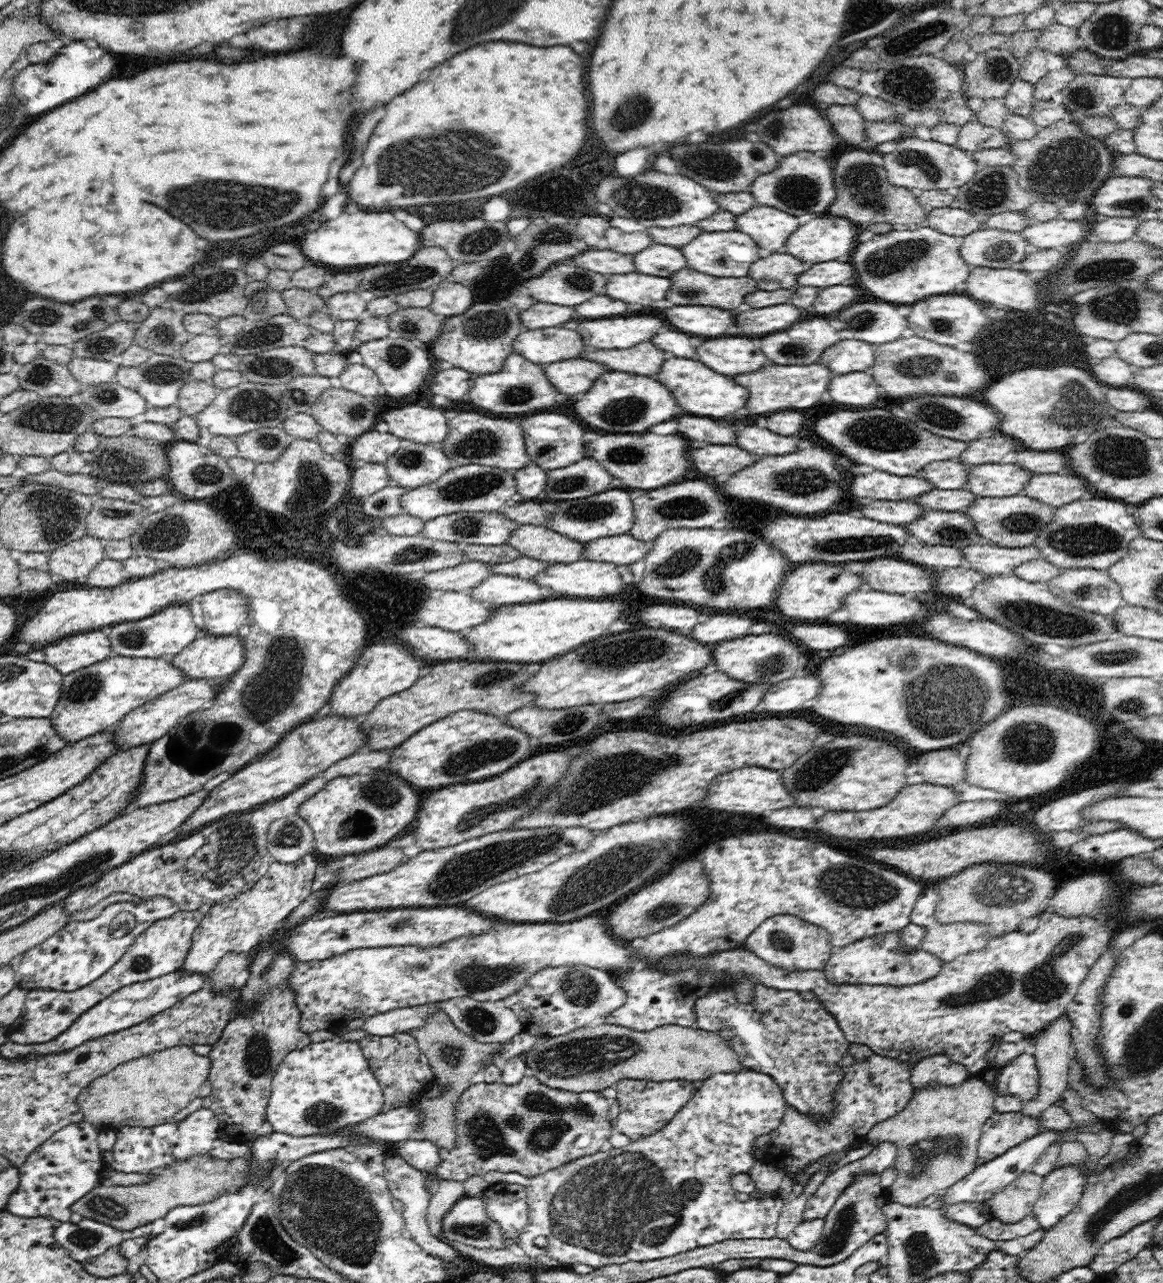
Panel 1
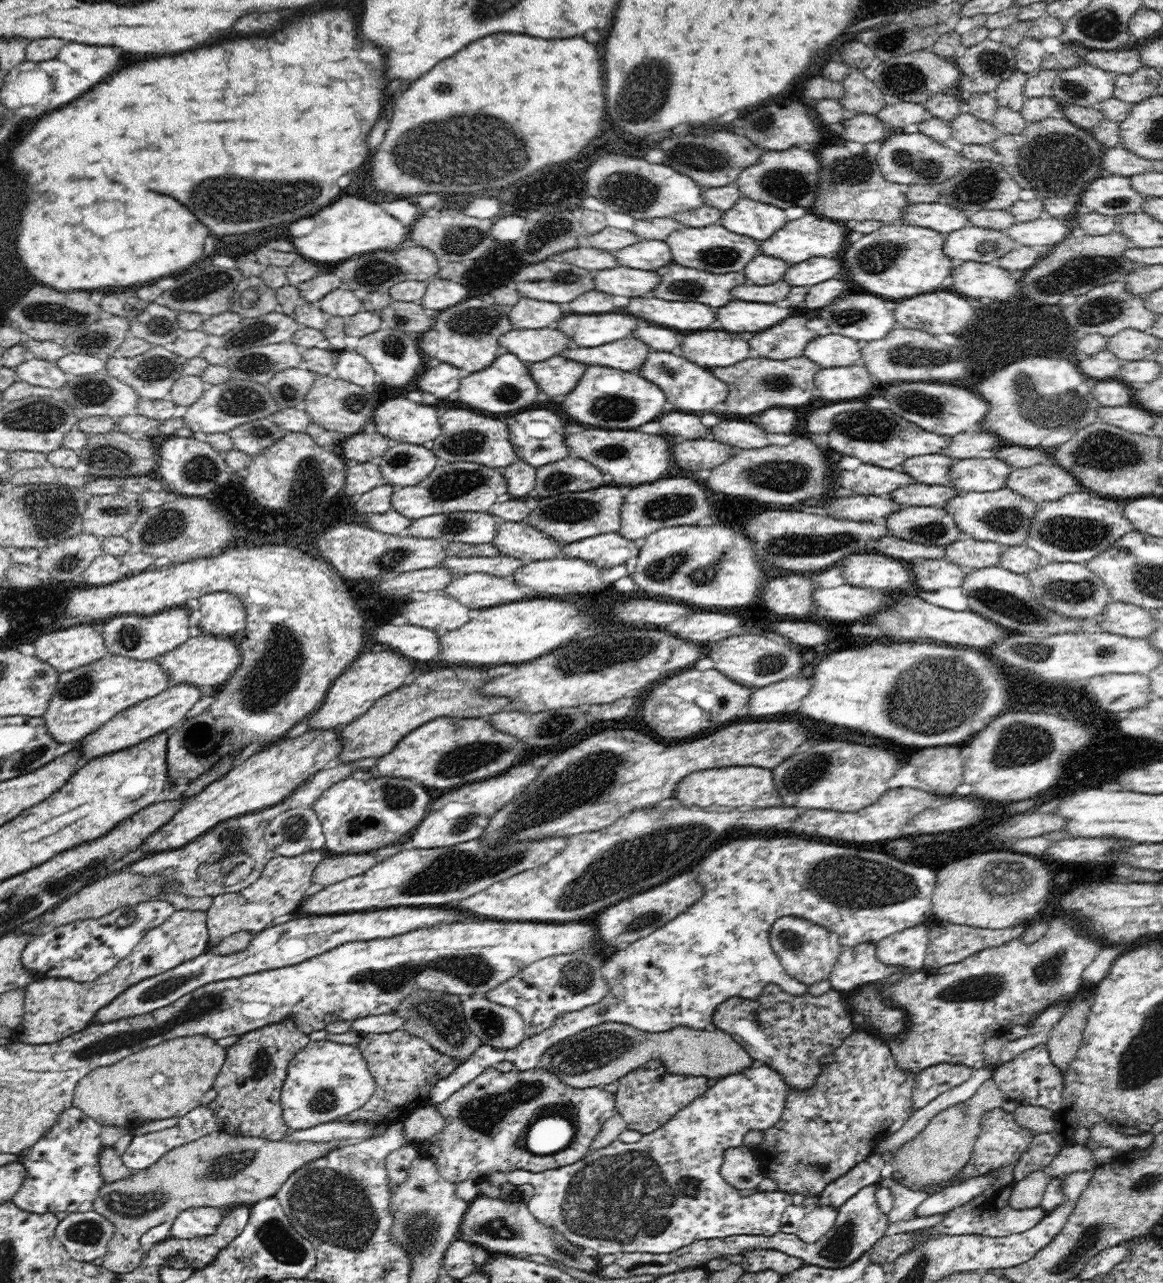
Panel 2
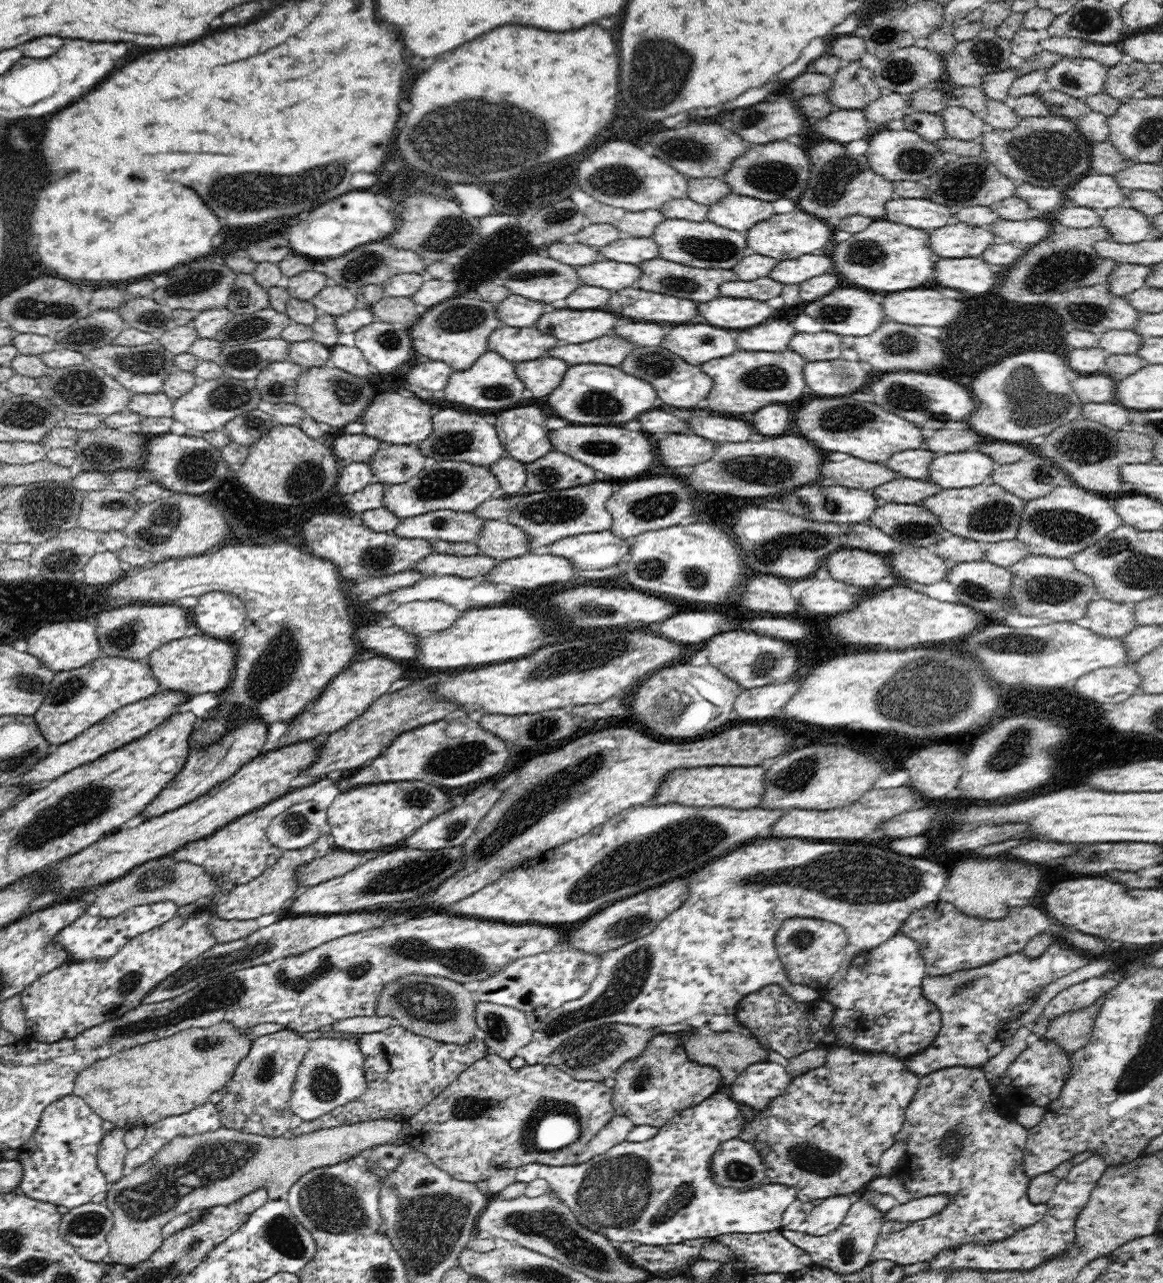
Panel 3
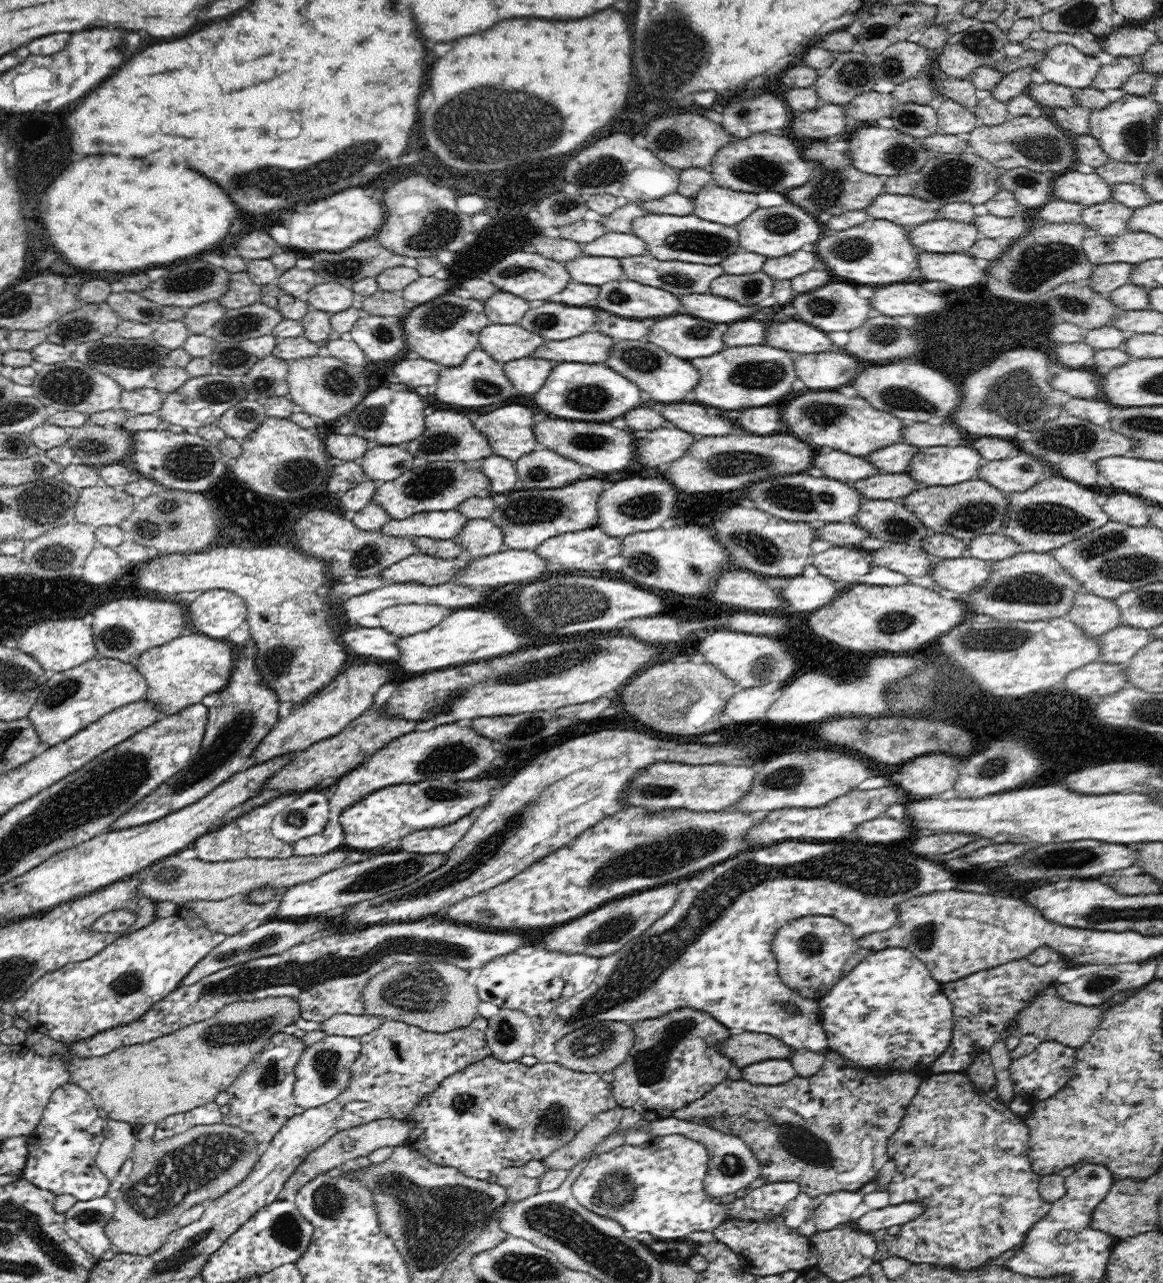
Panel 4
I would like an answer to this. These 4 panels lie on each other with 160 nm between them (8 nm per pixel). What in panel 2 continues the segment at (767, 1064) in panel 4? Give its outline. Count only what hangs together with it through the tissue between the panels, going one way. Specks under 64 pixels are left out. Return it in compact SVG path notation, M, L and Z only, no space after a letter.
M762 1065L758 1068L748 1067L743 1069L739 1074L728 1074L716 1080L713 1080L709 1085L708 1090L699 1097L696 1097L688 1106L680 1110L669 1122L660 1126L658 1130L650 1134L641 1135L638 1142L626 1144L620 1140L612 1142L608 1146L601 1149L590 1151L588 1155L580 1159L578 1162L573 1162L568 1166L561 1166L557 1169L545 1170L544 1172L533 1173L525 1170L513 1170L507 1173L506 1182L514 1186L530 1184L532 1186L546 1186L546 1200L542 1204L538 1204L540 1208L531 1208L530 1213L534 1215L536 1221L540 1221L544 1227L552 1229L554 1233L560 1233L566 1241L587 1250L593 1257L602 1257L606 1255L620 1256L621 1254L638 1253L638 1254L670 1254L675 1250L682 1249L683 1246L688 1246L699 1240L708 1240L713 1238L735 1237L736 1235L754 1235L754 1236L774 1236L780 1232L781 1218L784 1210L792 1205L792 1197L790 1192L774 1191L762 1192L759 1191L751 1196L740 1196L737 1188L730 1186L721 1175L721 1164L724 1162L726 1150L731 1148L744 1147L744 1135L750 1130L768 1130L780 1122L780 1118L784 1112L785 1102L789 1093L790 1087L786 1084L783 1076L776 1072L772 1067Z

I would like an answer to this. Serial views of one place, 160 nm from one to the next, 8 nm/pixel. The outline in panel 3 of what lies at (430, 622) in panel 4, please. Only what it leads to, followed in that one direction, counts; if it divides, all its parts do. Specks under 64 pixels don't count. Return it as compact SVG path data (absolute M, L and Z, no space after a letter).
M440 600L406 602L394 612L386 614L394 625L418 636L440 632L452 626L452 622L456 622L456 618L460 616L462 616L461 610Z

